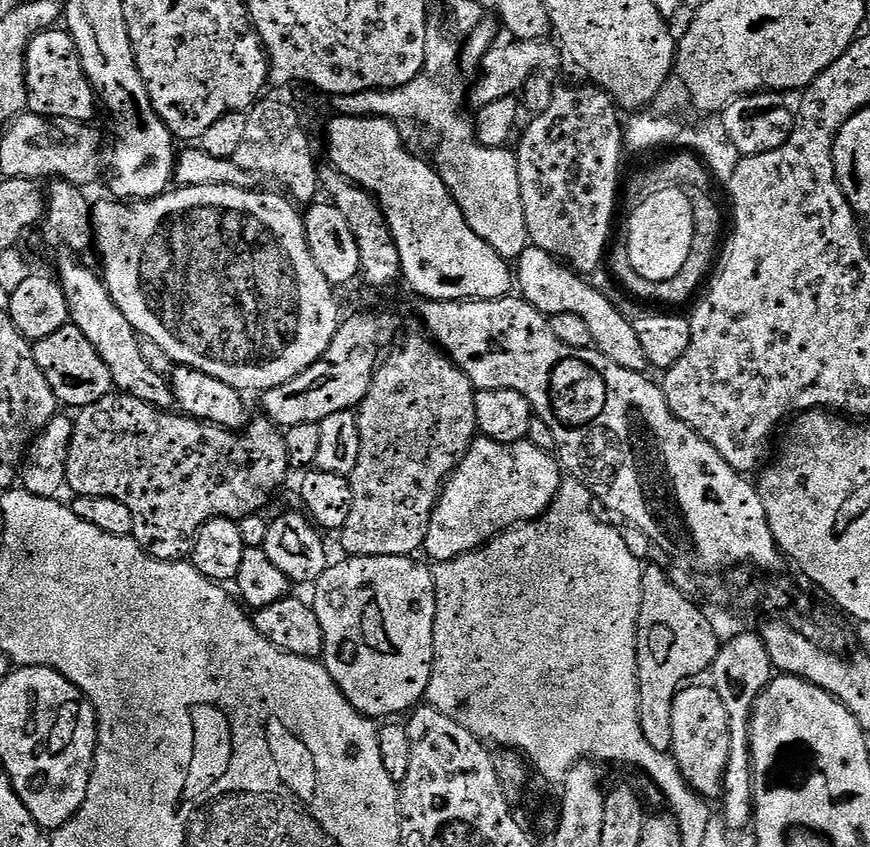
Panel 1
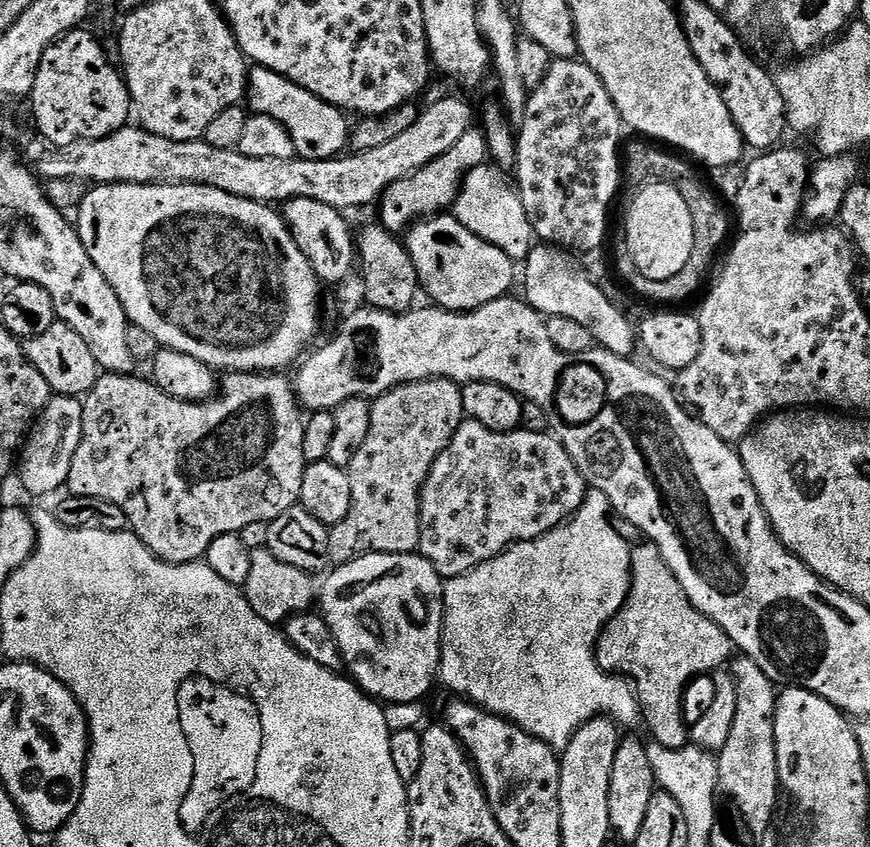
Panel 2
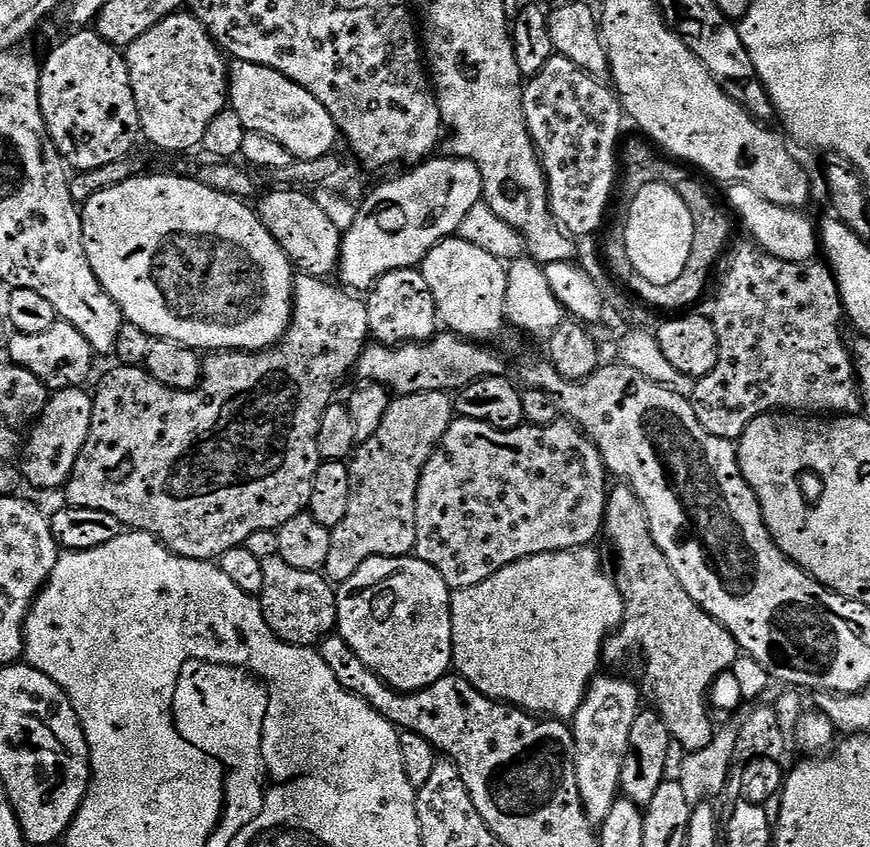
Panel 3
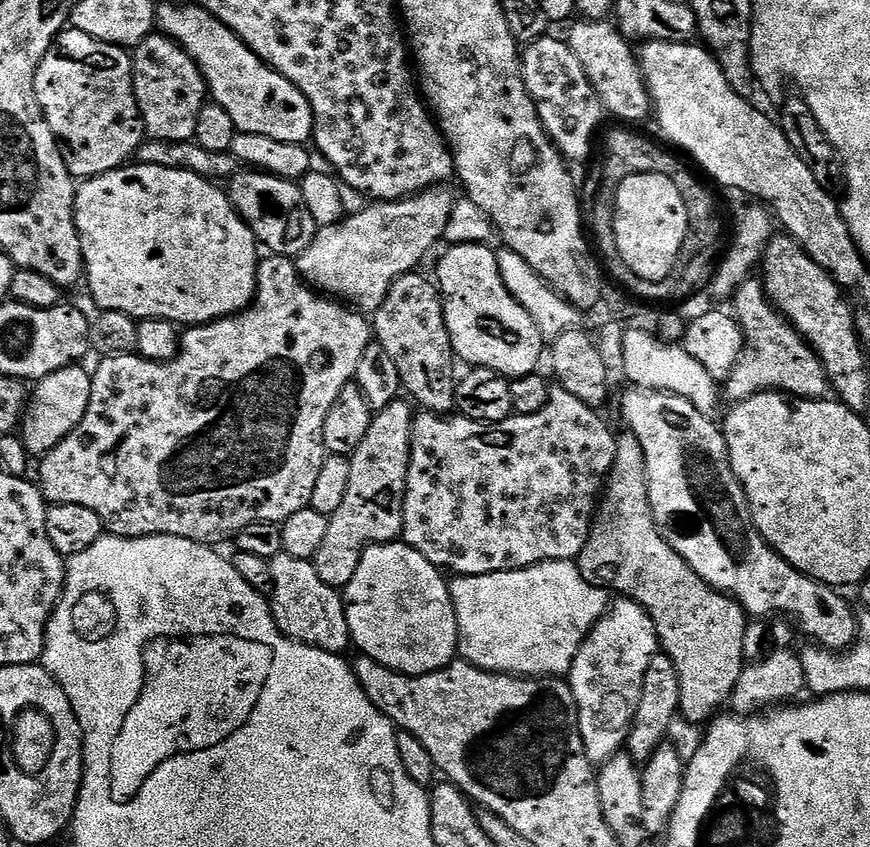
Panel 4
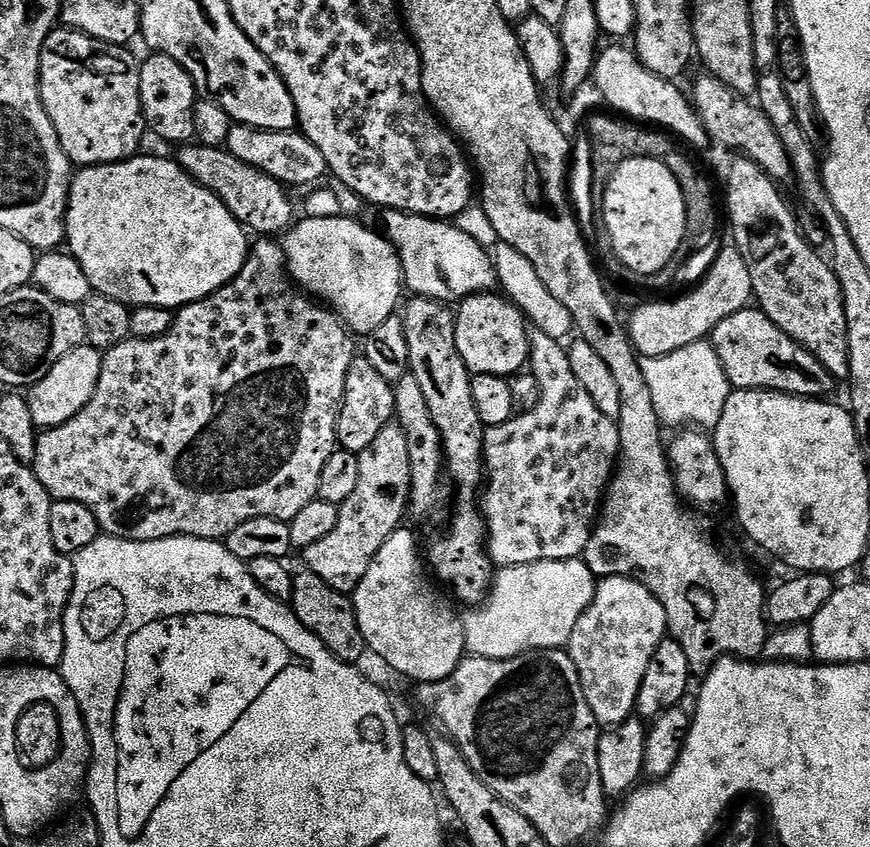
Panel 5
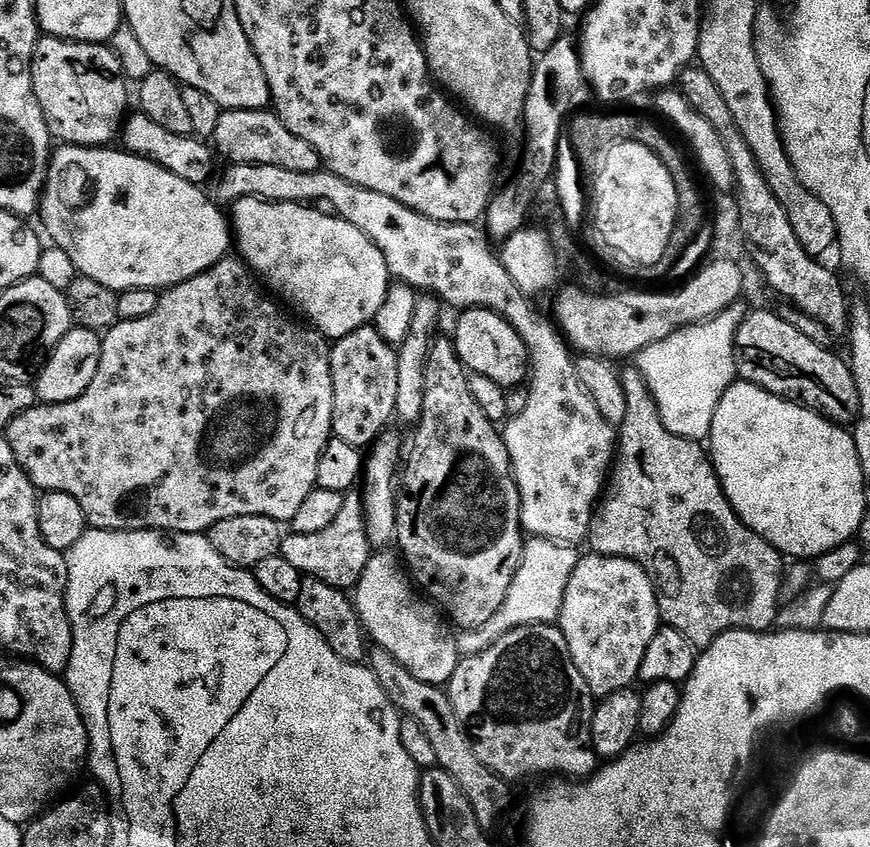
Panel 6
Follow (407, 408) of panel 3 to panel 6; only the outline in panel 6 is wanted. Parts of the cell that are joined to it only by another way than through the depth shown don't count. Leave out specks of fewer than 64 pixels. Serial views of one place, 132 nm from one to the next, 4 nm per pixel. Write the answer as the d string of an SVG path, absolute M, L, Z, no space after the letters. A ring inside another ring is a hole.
M344 503L342 514L338 514L338 518L334 518L334 522L330 522L330 526L326 526L326 530L318 534L285 535L280 541L278 555L286 558L286 562L291 562L294 570L298 570L303 576L313 576L341 590L355 589L366 570L370 555L363 503Z

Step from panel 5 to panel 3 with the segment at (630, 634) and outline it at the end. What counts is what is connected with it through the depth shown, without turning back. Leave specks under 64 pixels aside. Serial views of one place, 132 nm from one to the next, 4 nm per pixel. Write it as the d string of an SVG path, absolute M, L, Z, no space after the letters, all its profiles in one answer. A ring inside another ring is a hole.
M597 674L588 685L582 706L578 706L576 715L570 720L578 790L584 813L593 822L605 820L618 799L620 775L630 756L630 730L634 718L642 710L641 689L637 688L628 680Z

